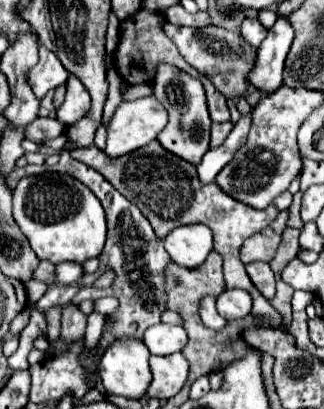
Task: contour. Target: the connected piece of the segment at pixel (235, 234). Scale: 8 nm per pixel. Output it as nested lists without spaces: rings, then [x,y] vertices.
[[[152,141],[146,147],[140,147],[140,151],[134,151],[130,155],[122,155],[120,159],[108,159],[108,155],[94,145],[72,149],[70,155],[90,165],[92,169],[100,171],[126,199],[136,203],[136,207],[144,211],[144,217],[152,223],[152,229],[160,239],[164,239],[174,227],[182,227],[190,223],[204,223],[206,227],[210,227],[214,233],[214,251],[218,251],[224,259],[224,281],[227,289],[246,289],[254,299],[252,315],[264,317],[272,327],[278,327],[282,323],[281,315],[270,307],[270,303],[252,285],[238,257],[242,243],[250,235],[262,231],[274,221],[279,213],[274,204],[270,204],[270,207],[264,211],[256,211],[254,207],[248,207],[246,203],[240,203],[236,199],[230,199],[230,195],[224,195],[224,191],[220,191],[216,183],[202,185],[200,179],[196,179],[196,165],[168,153],[158,141]]]

